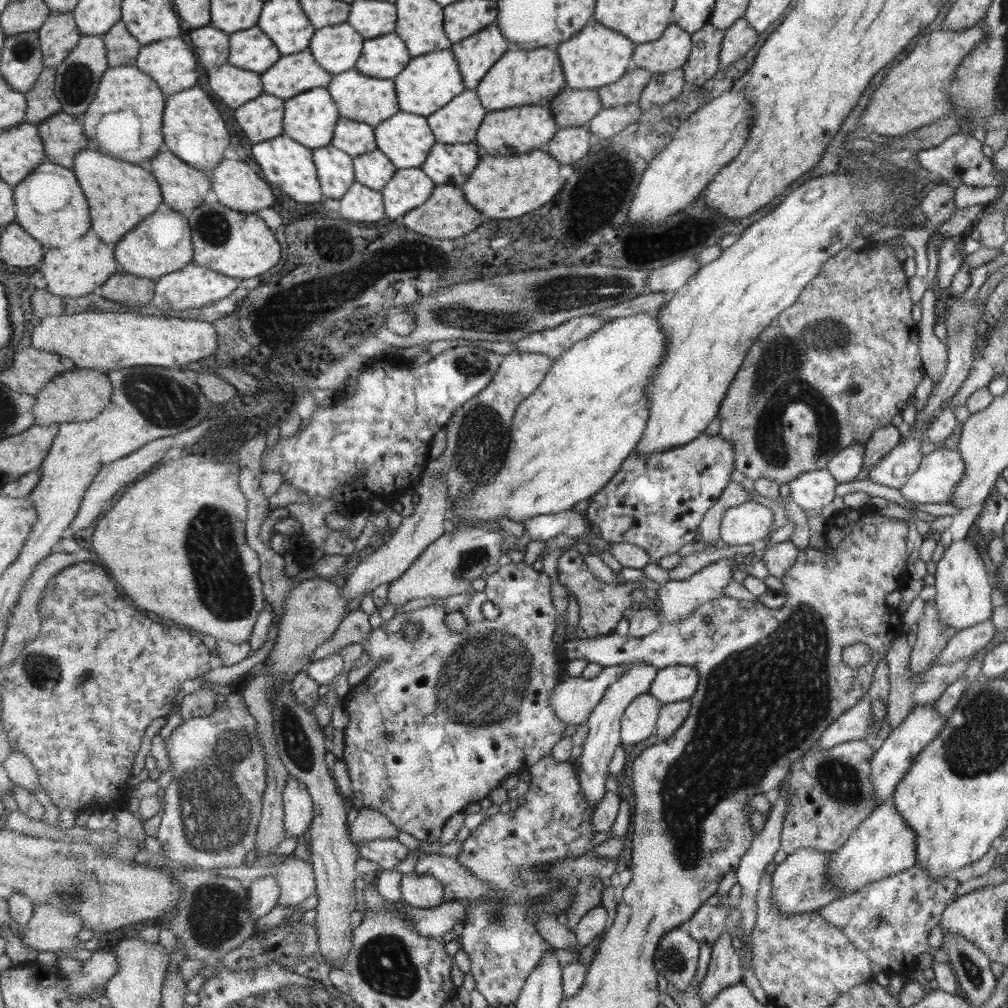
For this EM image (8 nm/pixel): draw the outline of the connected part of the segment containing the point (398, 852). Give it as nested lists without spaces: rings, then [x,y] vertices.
[[[378,838],[372,841],[360,841],[360,856],[380,863],[382,868],[396,870],[396,866],[408,858],[410,849],[399,839]]]

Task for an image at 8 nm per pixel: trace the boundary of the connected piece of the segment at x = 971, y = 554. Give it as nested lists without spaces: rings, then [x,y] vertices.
[[[972,538],[951,540],[944,557],[937,563],[935,572],[936,610],[940,624],[954,628],[955,632],[970,628],[992,618],[992,581],[979,558]]]

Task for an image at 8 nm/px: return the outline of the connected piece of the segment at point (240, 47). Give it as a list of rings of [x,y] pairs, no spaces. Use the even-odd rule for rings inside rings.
[[[260,26],[231,35],[230,63],[239,68],[264,74],[282,57],[282,51],[275,39]]]

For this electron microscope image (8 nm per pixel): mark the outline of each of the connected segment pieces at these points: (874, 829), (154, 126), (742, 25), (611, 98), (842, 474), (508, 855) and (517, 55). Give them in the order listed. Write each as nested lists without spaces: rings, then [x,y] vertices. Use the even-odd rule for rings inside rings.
[[[890,800],[876,807],[850,833],[847,842],[830,854],[832,858],[828,861],[828,886],[834,890],[837,895],[835,899],[838,900],[855,894],[870,882],[878,882],[916,865],[916,836]]]
[[[116,66],[111,67],[104,76],[99,94],[96,100],[91,104],[91,108],[83,116],[84,128],[90,139],[98,136],[98,124],[102,122],[104,114],[110,112],[122,112],[122,110],[130,110],[130,108],[138,108],[138,116],[142,116],[144,122],[144,130],[142,130],[142,146],[140,152],[134,152],[134,156],[130,156],[134,162],[140,166],[148,166],[148,170],[152,171],[152,159],[160,153],[160,148],[165,142],[165,114],[167,109],[168,94],[164,92],[163,87],[159,85],[150,74],[142,71],[137,66]]]
[[[745,17],[739,18],[724,32],[723,50],[720,52],[720,69],[742,58],[756,44],[759,32]]]
[[[633,67],[619,82],[599,88],[605,108],[640,103],[654,73]]]
[[[852,444],[840,450],[840,453],[828,462],[826,469],[836,483],[850,483],[862,472],[864,454],[864,447]]]
[[[550,754],[550,756],[542,758],[542,761],[538,762],[536,766],[532,766],[528,772],[532,772],[532,775],[534,775],[534,780],[532,780],[531,783],[531,789],[527,797],[527,802],[522,806],[520,805],[516,812],[499,812],[498,814],[486,819],[486,821],[484,821],[476,830],[465,833],[466,840],[464,842],[464,847],[458,856],[458,859],[460,859],[464,865],[470,867],[470,869],[472,869],[472,871],[474,871],[474,873],[482,879],[482,881],[486,881],[486,883],[488,883],[488,887],[494,887],[494,889],[498,889],[498,891],[501,892],[496,899],[493,897],[485,897],[482,903],[466,902],[470,910],[470,915],[464,927],[461,928],[462,940],[460,943],[463,945],[465,952],[470,953],[470,957],[472,958],[473,975],[477,983],[476,988],[479,992],[484,994],[488,1000],[488,1003],[492,1007],[516,1005],[520,1000],[520,996],[522,996],[522,993],[524,992],[524,988],[527,986],[528,980],[532,977],[532,974],[534,974],[535,971],[541,966],[541,963],[547,954],[555,952],[556,950],[556,948],[552,947],[538,931],[535,917],[532,913],[535,912],[535,910],[551,911],[551,907],[549,906],[551,896],[553,896],[558,889],[564,889],[564,887],[574,887],[574,884],[577,885],[580,880],[551,880],[550,864],[556,863],[556,861],[560,861],[560,859],[564,859],[566,857],[582,856],[584,853],[592,851],[592,849],[595,849],[597,846],[594,844],[594,834],[596,834],[596,828],[594,826],[595,811],[594,808],[590,806],[588,798],[584,796],[584,786],[582,786],[582,780],[580,780],[578,764],[574,764],[570,761],[558,762],[558,760],[554,758],[554,754]]]
[[[514,47],[480,83],[478,94],[483,105],[492,112],[522,105],[550,106],[567,86],[567,74],[558,49],[542,47],[530,50]]]

